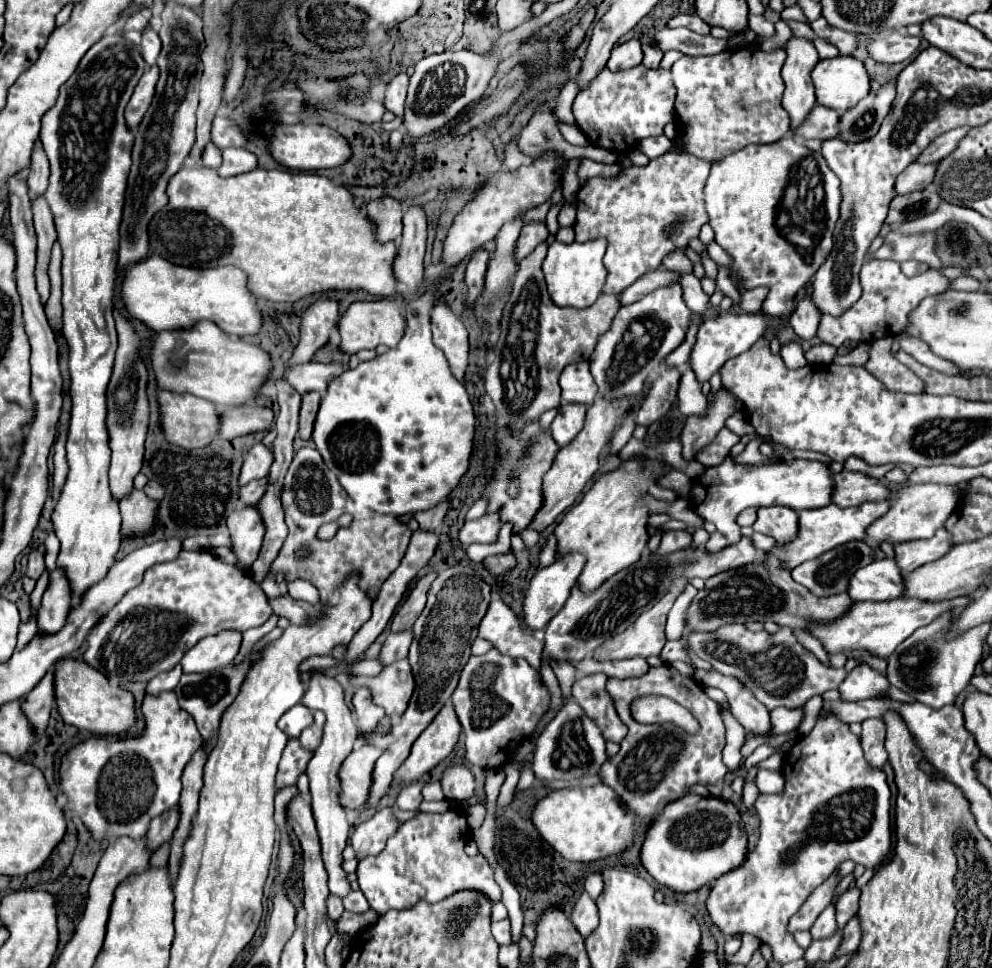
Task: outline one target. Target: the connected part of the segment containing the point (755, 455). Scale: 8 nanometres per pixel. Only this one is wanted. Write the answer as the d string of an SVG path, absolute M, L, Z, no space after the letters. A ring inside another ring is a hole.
M755 437L747 443L747 447L739 454L739 457L733 457L737 463L755 463L755 465L767 465L767 457L759 455L759 445L761 445L761 439Z

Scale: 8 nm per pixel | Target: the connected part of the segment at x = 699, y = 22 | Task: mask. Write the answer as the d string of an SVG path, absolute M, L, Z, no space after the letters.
M675 15L667 23L667 27L671 27L671 29L673 27L687 27L687 29L691 29L695 33L701 33L701 35L707 35L711 31L711 27L699 15Z

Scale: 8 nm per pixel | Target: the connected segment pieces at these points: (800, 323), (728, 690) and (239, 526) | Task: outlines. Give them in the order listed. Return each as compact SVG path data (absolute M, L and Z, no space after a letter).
M809 289L807 297L797 305L789 323L798 337L813 339L817 333L817 327L819 327L819 319L821 319L821 315L815 309L815 305L811 303L811 289Z
M697 669L695 671L695 681L699 681L699 685L703 685L703 687L705 685L719 687L727 695L733 717L747 731L767 733L771 729L767 707L761 701L757 701L757 697L751 691L747 691L747 687L741 681L735 681L735 677L727 677L719 671Z
M243 507L227 517L227 529L231 535L231 551L241 569L249 569L257 559L263 543L265 525L255 507Z

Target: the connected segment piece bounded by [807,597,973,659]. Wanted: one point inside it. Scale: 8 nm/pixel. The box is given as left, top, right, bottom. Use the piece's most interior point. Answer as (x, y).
(876, 626)

